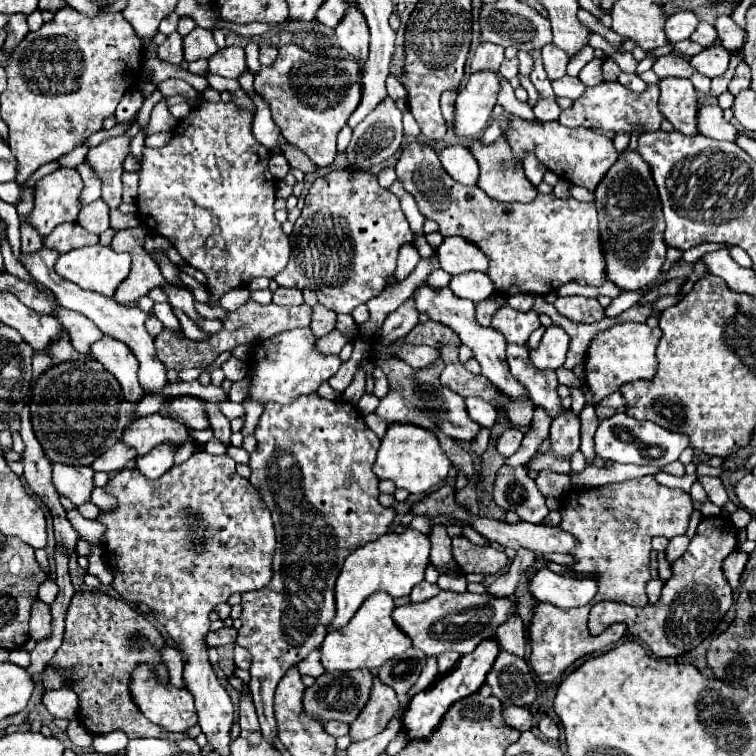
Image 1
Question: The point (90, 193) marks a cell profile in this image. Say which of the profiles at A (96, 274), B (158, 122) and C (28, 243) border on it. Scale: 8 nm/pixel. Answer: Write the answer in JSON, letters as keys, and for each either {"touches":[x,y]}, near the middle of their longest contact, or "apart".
{"A":"apart","B":"apart","C":"apart"}

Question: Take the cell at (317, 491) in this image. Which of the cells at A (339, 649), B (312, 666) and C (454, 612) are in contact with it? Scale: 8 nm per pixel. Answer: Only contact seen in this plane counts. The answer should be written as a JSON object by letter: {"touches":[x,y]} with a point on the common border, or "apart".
{"A":{"touches":[323,640]},"B":{"touches":[308,654]},"C":"apart"}

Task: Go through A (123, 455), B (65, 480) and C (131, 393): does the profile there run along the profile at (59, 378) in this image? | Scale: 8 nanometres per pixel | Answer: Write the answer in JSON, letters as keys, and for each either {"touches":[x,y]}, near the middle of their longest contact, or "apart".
{"A":{"touches":[104,452]},"B":{"touches":[70,464]},"C":{"touches":[116,380]}}

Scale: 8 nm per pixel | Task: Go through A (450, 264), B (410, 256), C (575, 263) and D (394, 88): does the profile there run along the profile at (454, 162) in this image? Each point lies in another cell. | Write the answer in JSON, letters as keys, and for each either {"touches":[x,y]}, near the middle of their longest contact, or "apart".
{"A":"apart","B":"apart","C":{"touches":[450,175]},"D":"apart"}

